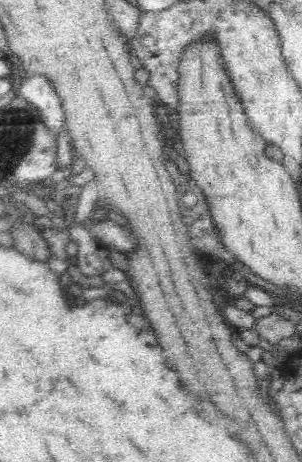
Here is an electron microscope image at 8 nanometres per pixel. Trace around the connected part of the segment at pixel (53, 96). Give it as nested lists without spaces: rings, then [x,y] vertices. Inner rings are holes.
[[[44,74],[27,75],[22,78],[19,93],[26,102],[40,110],[42,122],[58,135],[66,119],[61,100],[48,78]]]

